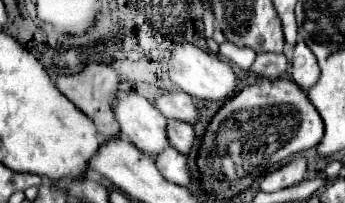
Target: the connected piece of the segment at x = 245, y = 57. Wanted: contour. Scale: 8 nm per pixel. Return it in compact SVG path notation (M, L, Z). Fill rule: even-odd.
M224 41L220 45L218 55L228 59L230 63L238 65L240 69L250 69L250 65L254 63L254 57L256 57L256 53L250 47L240 47L240 45L234 45L232 41Z

